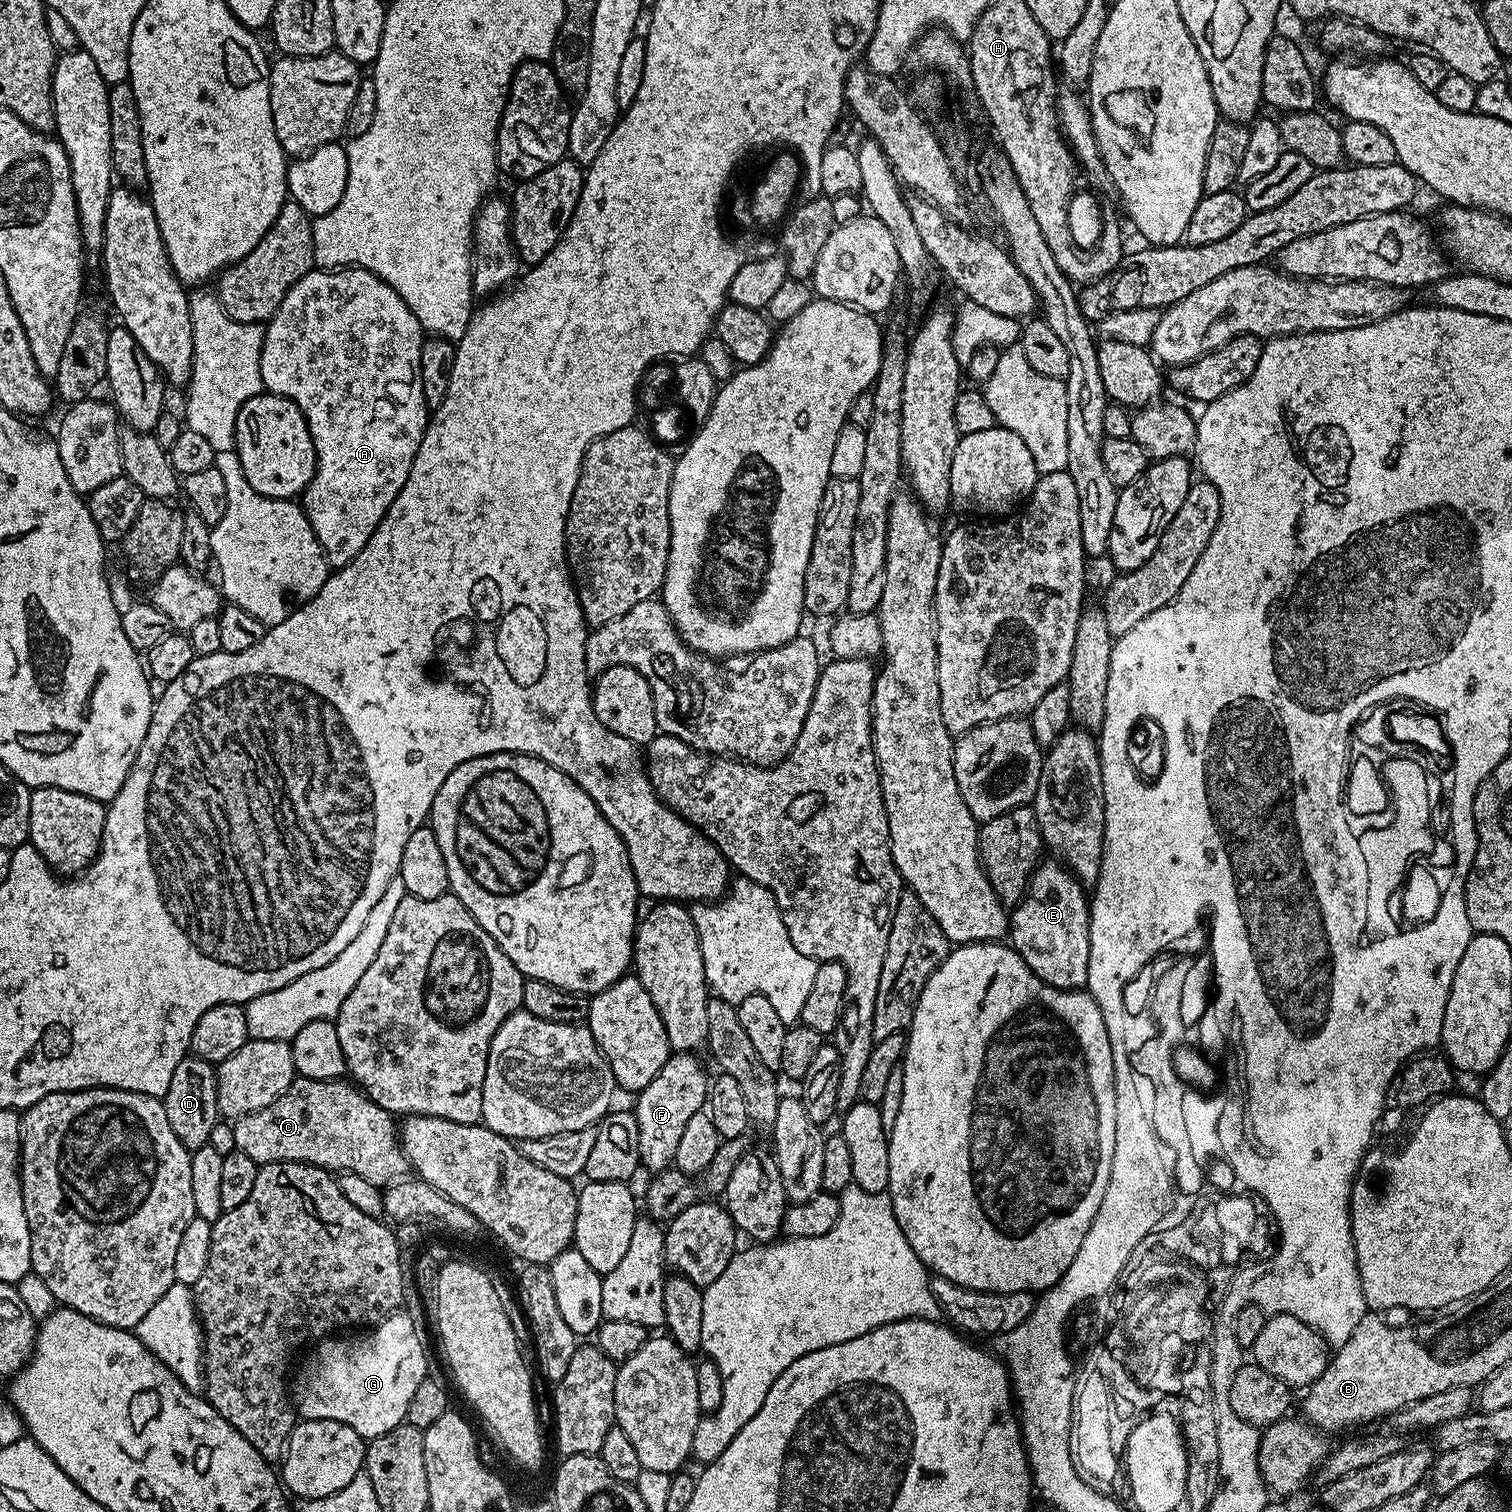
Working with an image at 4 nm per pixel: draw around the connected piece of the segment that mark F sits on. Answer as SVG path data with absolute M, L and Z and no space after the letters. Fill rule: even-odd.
M690 1052L669 1055L662 1070L658 1070L658 1074L654 1074L652 1081L635 1097L634 1111L638 1122L638 1154L641 1165L645 1169L648 1167L649 1173L657 1174L663 1172L664 1169L673 1167L678 1154L678 1142L682 1138L682 1130L686 1130L686 1122L690 1122L690 1118L694 1118L694 1114L705 1107L710 1076L709 1073L704 1073L704 1068L700 1065L698 1057L699 1055Z

